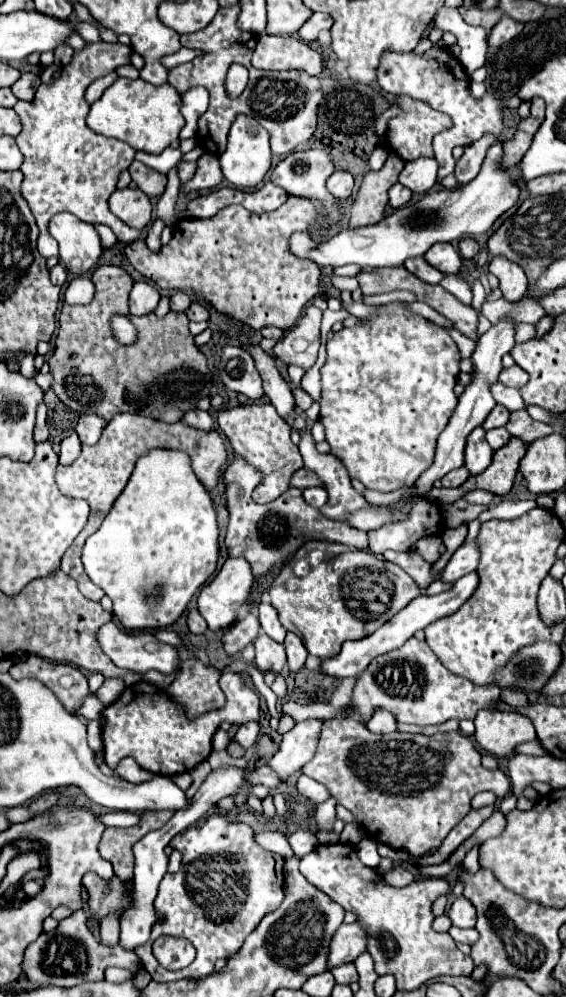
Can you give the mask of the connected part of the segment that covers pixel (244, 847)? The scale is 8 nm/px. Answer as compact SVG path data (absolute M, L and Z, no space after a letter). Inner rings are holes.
M217 813L209 815L205 823L179 833L169 845L183 855L181 869L177 873L167 873L159 883L155 911L163 915L163 921L155 923L149 941L143 947L137 947L135 953L143 969L155 981L201 979L213 971L217 959L229 959L237 953L245 937L261 919L281 905L285 897L283 871L277 869L277 863L281 861L255 843L249 825ZM161 935L189 939L197 949L195 961L181 971L167 971L161 967L151 955L151 943Z

